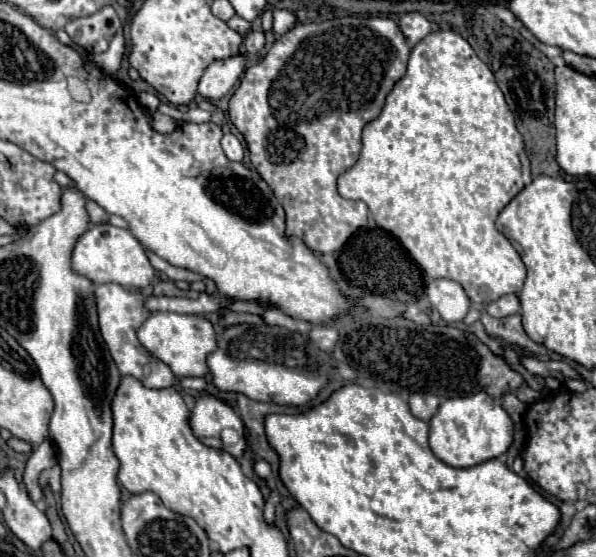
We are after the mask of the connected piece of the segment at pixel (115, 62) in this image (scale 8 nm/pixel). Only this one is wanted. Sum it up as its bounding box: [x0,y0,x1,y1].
[93,32,125,74]

